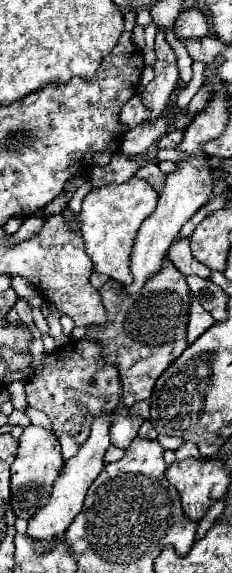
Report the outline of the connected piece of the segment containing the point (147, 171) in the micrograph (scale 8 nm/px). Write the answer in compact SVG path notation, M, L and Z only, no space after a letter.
M148 163L148 165L140 167L134 175L136 175L136 177L140 177L140 179L146 179L146 181L154 187L154 191L156 191L156 193L160 193L160 191L162 191L164 181L166 181L166 175L162 175L162 173L160 173L160 169L158 169L158 165L156 165L156 163Z

